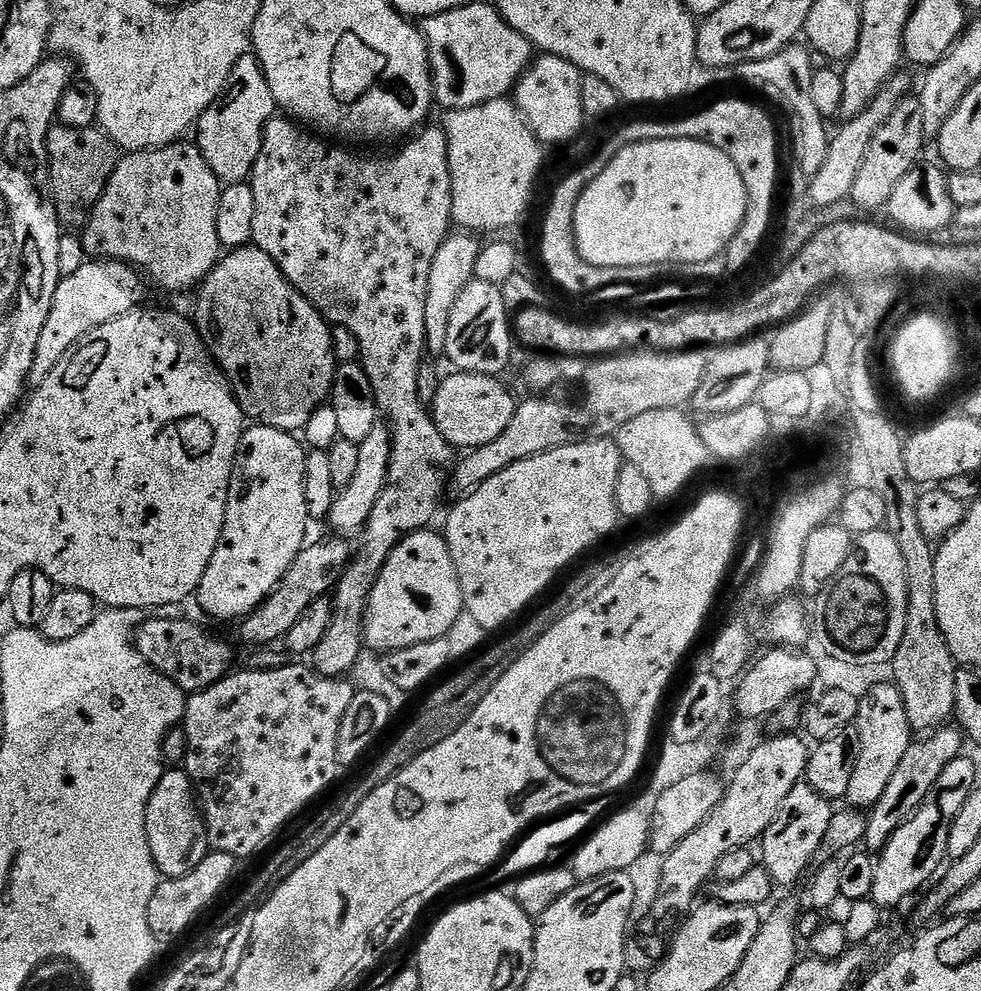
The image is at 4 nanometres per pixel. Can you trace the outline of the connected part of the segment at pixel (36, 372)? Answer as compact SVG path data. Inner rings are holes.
M92 258L74 274L63 277L60 285L54 290L54 302L50 306L50 315L46 317L46 326L42 326L42 335L38 338L38 350L34 350L32 373L28 376L28 384L41 384L62 362L62 354L70 346L74 346L90 330L131 312L141 303L144 296L144 284L140 281L141 273L133 265L123 260Z

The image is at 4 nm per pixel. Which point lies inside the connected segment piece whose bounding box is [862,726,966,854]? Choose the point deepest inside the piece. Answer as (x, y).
(926, 757)

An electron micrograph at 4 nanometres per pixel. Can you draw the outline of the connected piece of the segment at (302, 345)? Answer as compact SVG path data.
M245 246L242 248L233 248L227 254L221 255L220 261L217 262L211 274L199 285L200 301L196 304L196 316L194 323L196 331L200 333L201 340L212 354L212 359L220 365L225 376L228 377L232 384L232 393L236 395L236 400L240 408L244 411L245 417L256 424L265 424L271 428L277 428L283 432L299 433L310 422L310 414L318 410L320 405L325 403L331 397L332 383L334 374L338 367L336 356L332 352L332 328L327 320L320 315L320 311L310 303L310 301L296 289L282 274L282 270L262 249L255 246Z

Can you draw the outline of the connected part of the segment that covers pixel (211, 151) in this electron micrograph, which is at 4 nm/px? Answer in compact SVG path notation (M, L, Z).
M255 54L238 58L220 95L198 121L200 153L221 182L225 185L238 184L251 177L262 150L264 127L277 112L276 99L274 94L270 94L270 82L266 82L260 59Z

